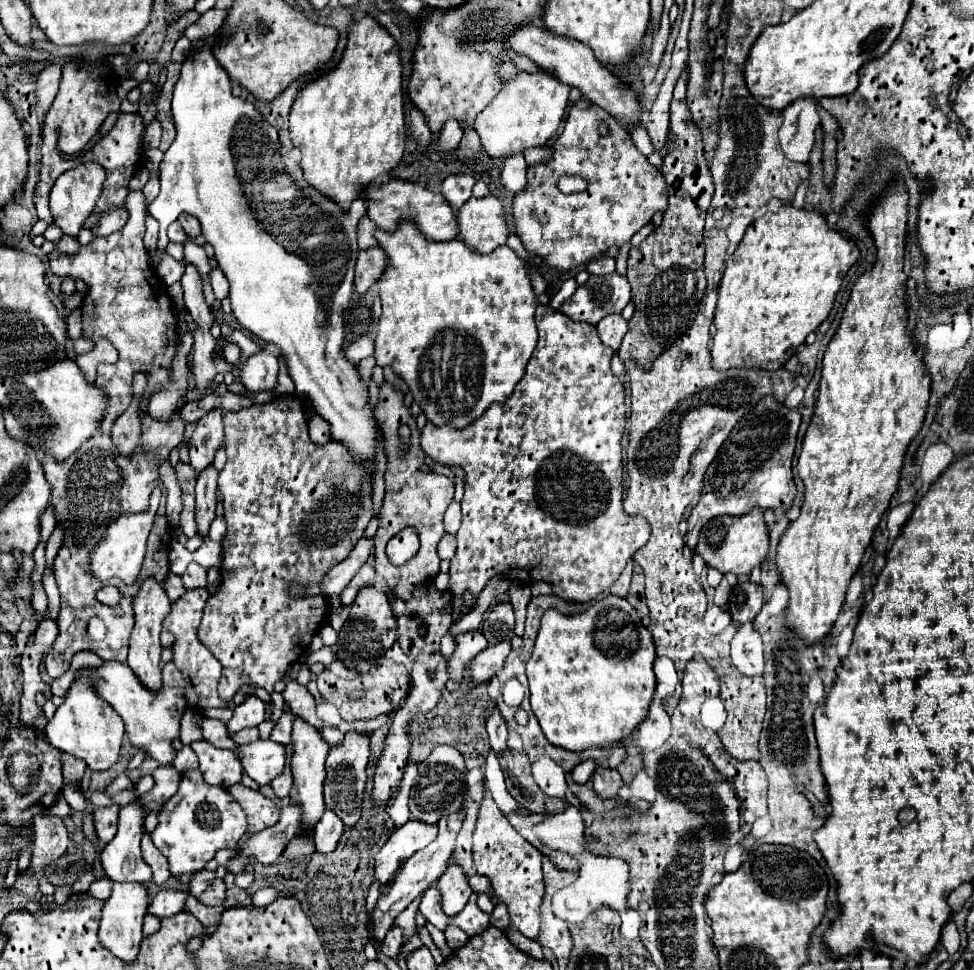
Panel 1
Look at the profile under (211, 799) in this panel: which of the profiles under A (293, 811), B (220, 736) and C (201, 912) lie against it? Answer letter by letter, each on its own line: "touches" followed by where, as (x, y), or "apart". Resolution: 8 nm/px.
A: touches (240, 840)
B: apart
C: apart

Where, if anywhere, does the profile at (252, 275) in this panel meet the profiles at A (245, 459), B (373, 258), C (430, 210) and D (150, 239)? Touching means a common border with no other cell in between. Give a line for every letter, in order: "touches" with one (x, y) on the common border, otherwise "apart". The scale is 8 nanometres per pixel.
A: touches (352, 457)
B: touches (354, 270)
C: touches (365, 203)
D: touches (155, 219)

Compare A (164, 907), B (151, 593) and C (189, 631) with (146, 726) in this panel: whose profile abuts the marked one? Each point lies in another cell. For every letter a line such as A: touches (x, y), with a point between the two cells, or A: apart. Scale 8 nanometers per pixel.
A: apart
B: touches (141, 681)
C: touches (184, 681)

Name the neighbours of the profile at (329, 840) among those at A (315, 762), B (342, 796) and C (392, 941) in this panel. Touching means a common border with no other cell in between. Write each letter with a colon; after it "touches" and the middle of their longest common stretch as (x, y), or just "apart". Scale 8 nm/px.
A: touches (318, 821)
B: touches (337, 817)
C: apart

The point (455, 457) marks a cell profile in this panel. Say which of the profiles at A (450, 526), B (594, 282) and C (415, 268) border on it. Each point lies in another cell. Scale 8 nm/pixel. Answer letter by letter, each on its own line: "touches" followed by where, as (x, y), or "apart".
A: touches (460, 518)
B: touches (576, 320)
C: touches (511, 392)

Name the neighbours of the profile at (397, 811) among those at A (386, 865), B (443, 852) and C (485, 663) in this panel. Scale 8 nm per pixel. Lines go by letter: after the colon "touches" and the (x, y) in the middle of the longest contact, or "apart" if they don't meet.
A: touches (404, 823)
B: apart
C: apart

